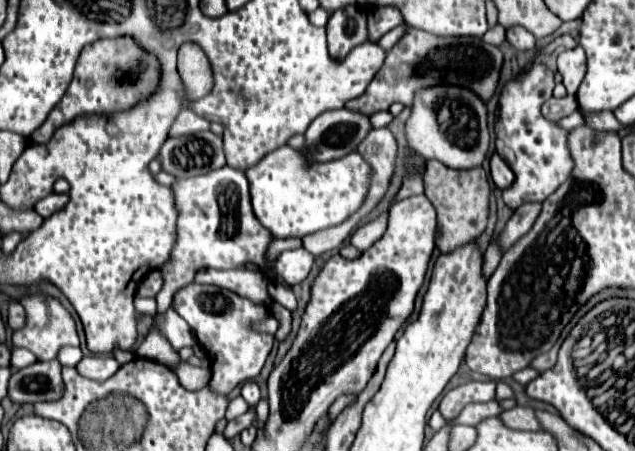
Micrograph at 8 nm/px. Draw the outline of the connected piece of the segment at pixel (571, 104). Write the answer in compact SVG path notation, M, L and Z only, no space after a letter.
M567 95L567 97L563 97L563 99L551 97L551 99L547 99L547 101L543 103L541 113L547 115L549 121L559 121L561 117L571 115L573 111L577 111L577 107L579 107L579 103L577 103L577 99L575 99L573 95Z

